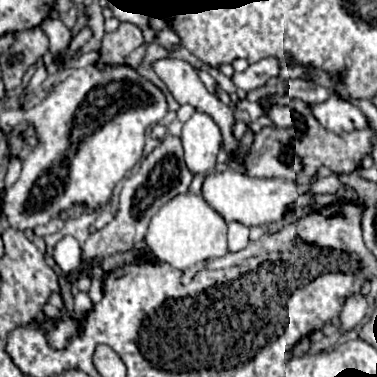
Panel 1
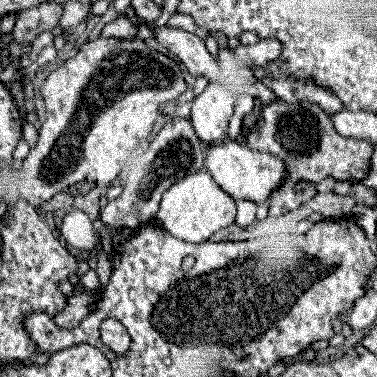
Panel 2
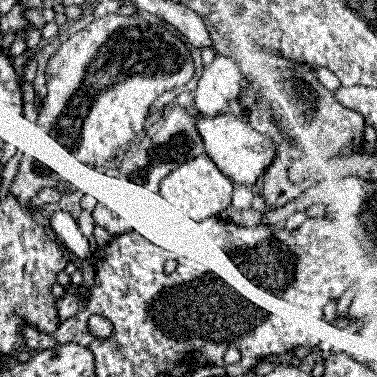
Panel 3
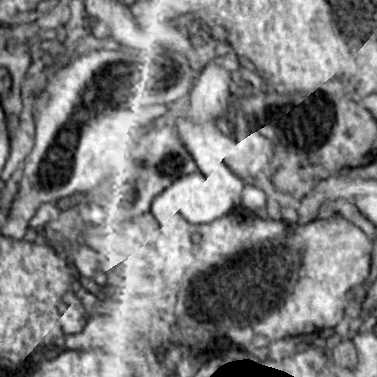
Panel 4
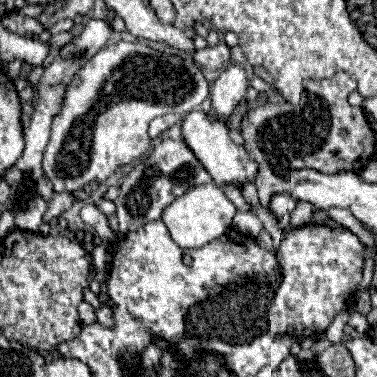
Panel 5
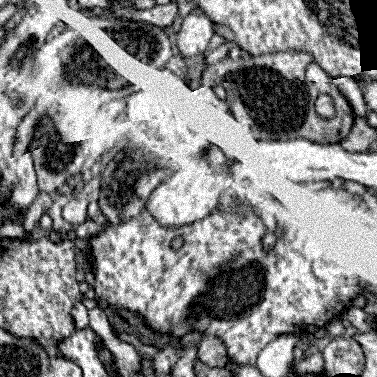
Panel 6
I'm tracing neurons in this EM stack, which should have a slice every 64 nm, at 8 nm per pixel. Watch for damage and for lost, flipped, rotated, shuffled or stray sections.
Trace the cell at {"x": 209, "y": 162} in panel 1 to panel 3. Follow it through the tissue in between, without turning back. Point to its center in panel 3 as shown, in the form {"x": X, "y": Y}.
{"x": 220, "y": 84}

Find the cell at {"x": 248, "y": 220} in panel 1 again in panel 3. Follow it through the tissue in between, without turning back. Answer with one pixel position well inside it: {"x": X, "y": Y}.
{"x": 245, "y": 156}

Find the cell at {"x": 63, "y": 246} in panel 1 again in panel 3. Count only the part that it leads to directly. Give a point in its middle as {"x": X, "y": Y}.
{"x": 64, "y": 225}

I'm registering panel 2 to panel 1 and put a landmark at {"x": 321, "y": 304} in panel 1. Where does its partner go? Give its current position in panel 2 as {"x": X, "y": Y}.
{"x": 328, "y": 311}

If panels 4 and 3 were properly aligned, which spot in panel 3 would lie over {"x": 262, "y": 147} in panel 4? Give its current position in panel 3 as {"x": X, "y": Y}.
{"x": 255, "y": 144}

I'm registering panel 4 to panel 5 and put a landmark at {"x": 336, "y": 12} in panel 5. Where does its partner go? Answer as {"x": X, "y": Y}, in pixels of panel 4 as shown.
{"x": 320, "y": 23}

